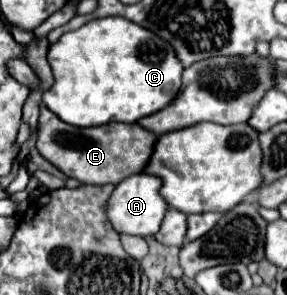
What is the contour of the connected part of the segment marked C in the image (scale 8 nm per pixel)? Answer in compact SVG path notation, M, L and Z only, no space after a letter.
M106 16L86 22L82 28L62 34L62 38L50 46L48 62L54 74L54 84L44 92L44 104L64 122L72 126L100 126L108 122L138 122L164 106L168 106L182 86L182 62L170 42L162 40L154 32L126 20L122 16Z

